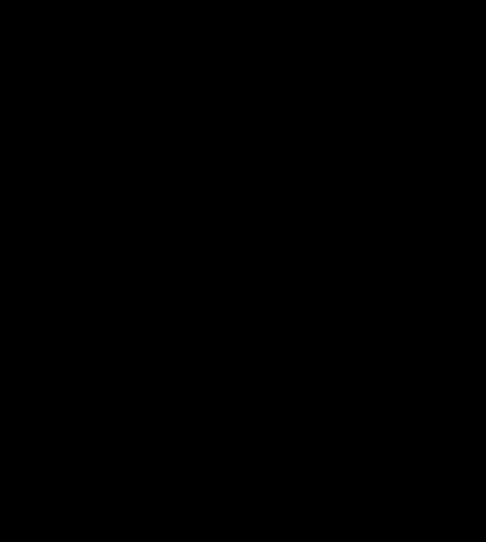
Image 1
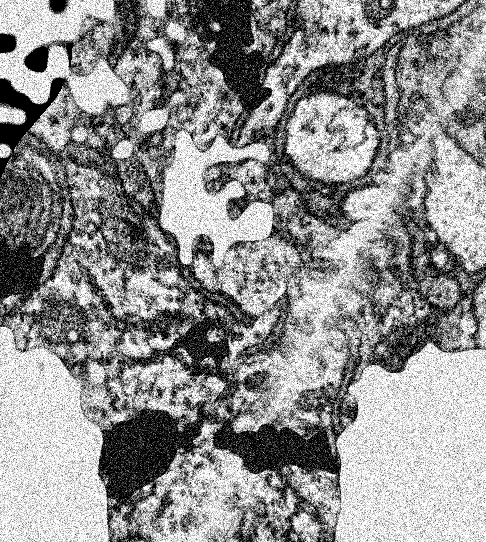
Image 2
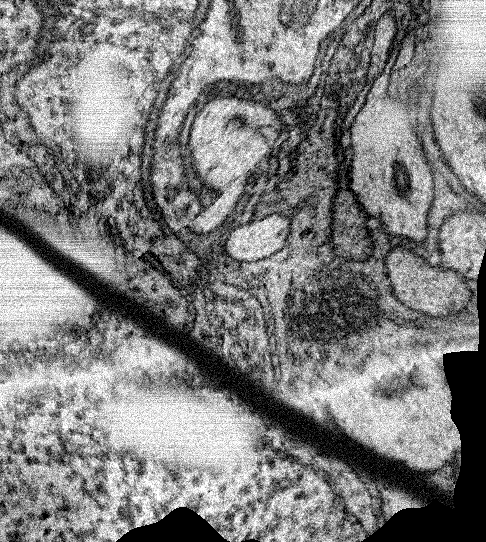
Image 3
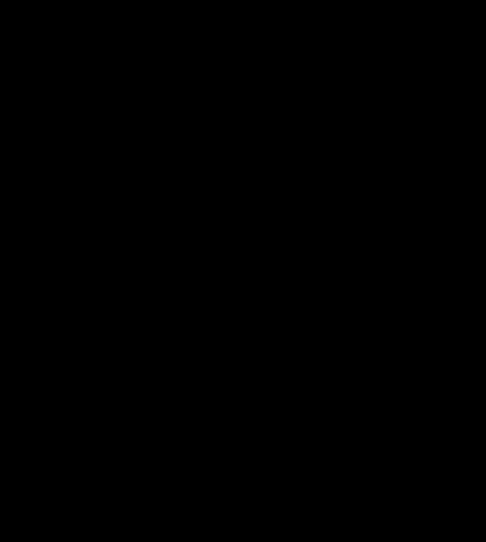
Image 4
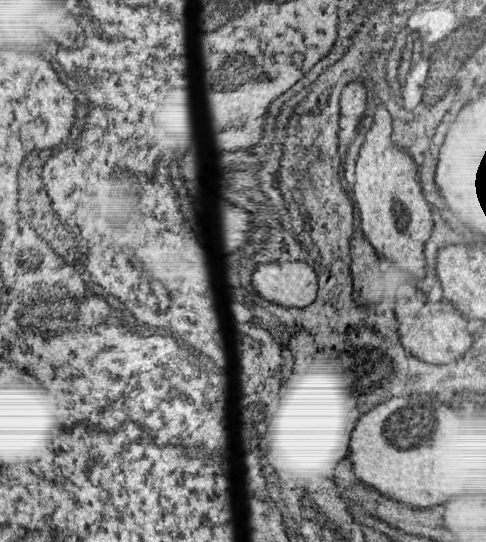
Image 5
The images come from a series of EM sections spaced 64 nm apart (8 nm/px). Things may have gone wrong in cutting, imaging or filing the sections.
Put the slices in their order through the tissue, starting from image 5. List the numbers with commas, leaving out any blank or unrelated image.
5, 3, 2

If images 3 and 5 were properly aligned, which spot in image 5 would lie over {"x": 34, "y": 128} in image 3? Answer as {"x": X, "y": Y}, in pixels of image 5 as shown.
{"x": 51, "y": 207}

